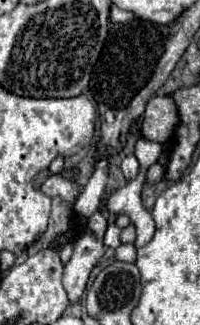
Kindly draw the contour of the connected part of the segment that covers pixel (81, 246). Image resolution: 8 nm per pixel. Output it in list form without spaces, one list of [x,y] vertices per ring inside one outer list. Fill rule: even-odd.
[[[95,213],[87,221],[87,231],[75,241],[71,261],[65,265],[63,271],[63,287],[69,295],[71,305],[81,301],[89,273],[105,253],[103,247],[105,229],[107,229],[107,219],[101,213]]]

